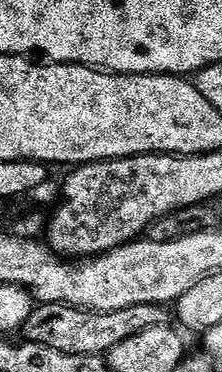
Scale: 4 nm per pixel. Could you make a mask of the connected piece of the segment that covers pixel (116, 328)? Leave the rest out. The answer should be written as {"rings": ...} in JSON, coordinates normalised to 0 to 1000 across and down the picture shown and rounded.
{"rings":[[[180,817],[99,879],[104,917],[153,925],[207,925],[207,935],[248,935],[261,946],[315,946],[315,957],[477,957],[550,914],[658,892],[658,882],[712,882],[761,874],[766,833],[752,820],[604,817],[590,828],[532,828],[514,839],[455,833],[374,833],[302,817]]]}

